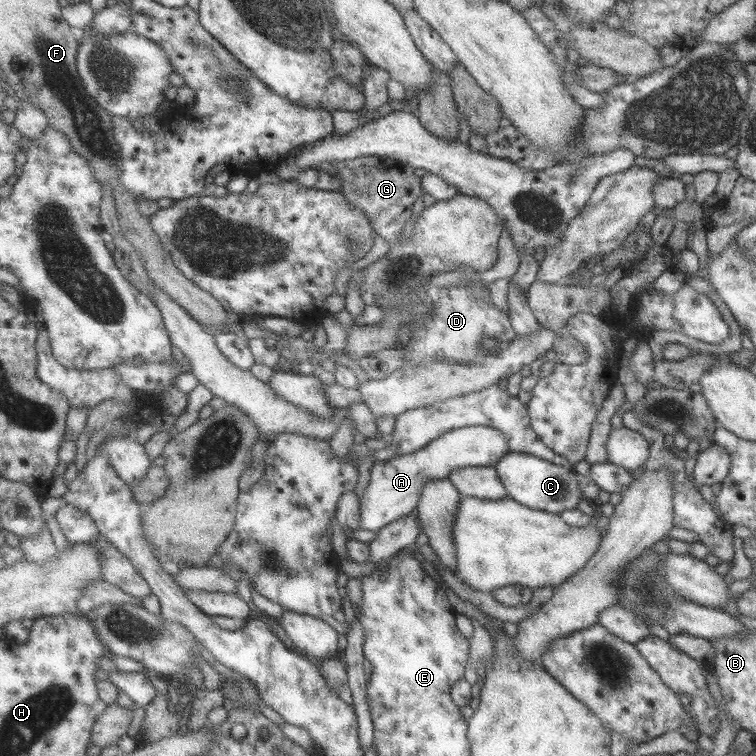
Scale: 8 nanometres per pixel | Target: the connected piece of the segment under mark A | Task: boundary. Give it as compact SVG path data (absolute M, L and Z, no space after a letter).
M479 425L445 432L445 435L439 436L439 439L433 440L421 450L377 462L372 470L371 484L361 498L360 528L378 533L391 522L409 516L418 508L421 493L429 481L450 478L453 471L469 466L493 467L508 451L508 441L499 430Z

